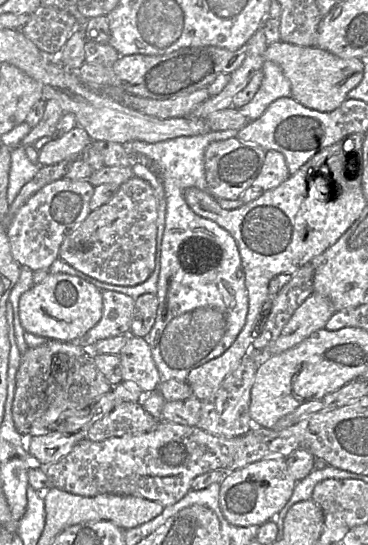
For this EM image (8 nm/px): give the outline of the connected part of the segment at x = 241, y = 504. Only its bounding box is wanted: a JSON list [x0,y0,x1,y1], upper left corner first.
[219,456,297,527]

